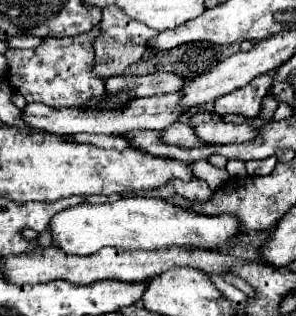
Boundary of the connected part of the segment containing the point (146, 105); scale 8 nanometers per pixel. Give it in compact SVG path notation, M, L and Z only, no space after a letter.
M180 93L170 95L154 95L154 97L142 97L130 101L126 107L116 111L84 111L84 109L50 109L42 103L28 103L22 109L22 117L26 117L26 125L32 129L40 129L46 133L56 135L70 135L70 133L106 133L106 135L124 135L134 129L166 129L170 127L182 113L186 113L190 107L184 107L180 103Z

